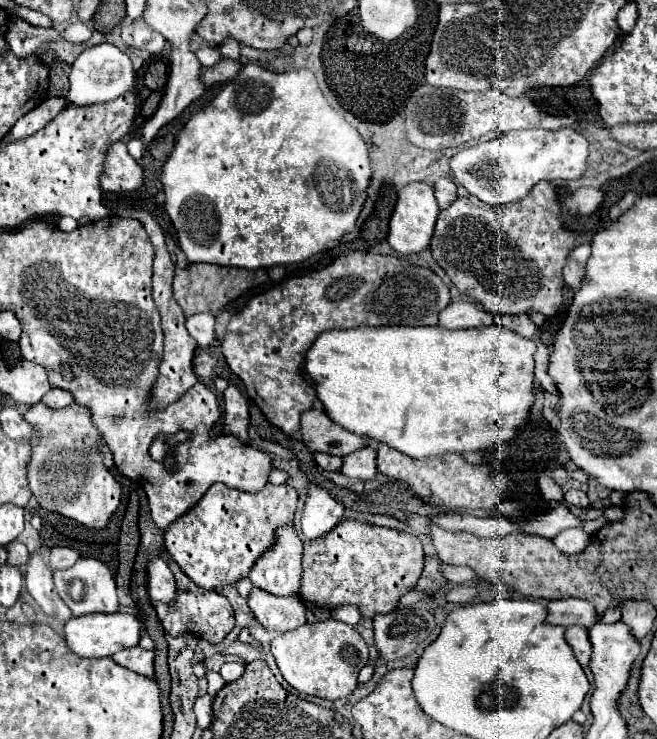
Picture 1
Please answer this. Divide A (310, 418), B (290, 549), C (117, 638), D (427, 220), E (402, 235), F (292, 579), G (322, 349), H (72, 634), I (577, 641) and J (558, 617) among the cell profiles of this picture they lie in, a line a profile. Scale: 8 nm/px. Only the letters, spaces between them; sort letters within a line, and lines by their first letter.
A
B F
C H
D E
G
I
J

